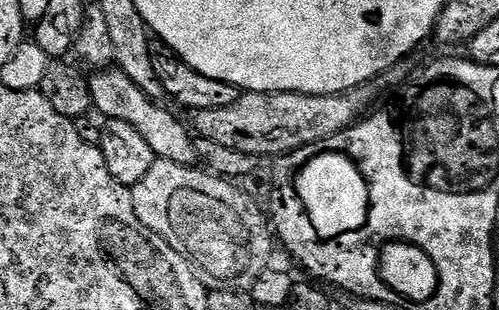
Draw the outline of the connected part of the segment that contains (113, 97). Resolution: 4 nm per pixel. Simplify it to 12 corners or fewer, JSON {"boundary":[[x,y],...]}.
{"boundary":[[119,68],[91,73],[92,103],[156,157],[197,163],[195,139]]}

